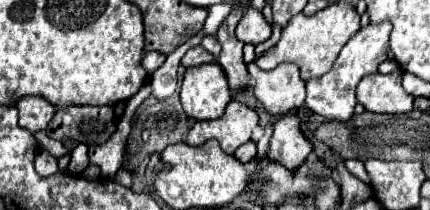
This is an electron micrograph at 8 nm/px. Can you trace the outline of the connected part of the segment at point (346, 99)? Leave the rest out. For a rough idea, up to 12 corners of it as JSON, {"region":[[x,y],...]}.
{"region":[[391,23],[361,27],[329,73],[307,81],[307,107],[349,121],[357,83],[389,55]]}

